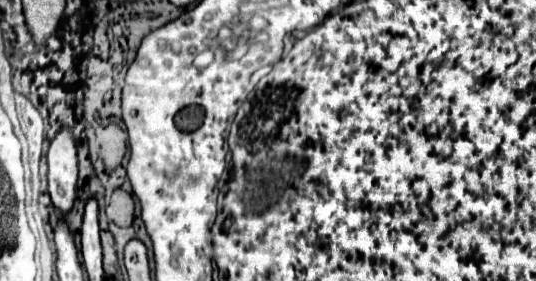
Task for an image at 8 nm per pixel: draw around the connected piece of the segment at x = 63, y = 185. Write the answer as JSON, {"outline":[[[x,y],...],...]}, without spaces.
{"outline":[[[61,128],[57,132],[57,136],[51,140],[49,146],[49,196],[51,202],[57,210],[61,210],[63,214],[69,212],[73,208],[73,200],[77,196],[77,140],[71,128]]]}

